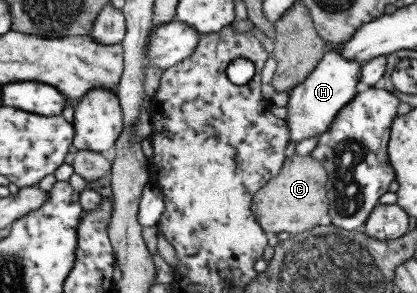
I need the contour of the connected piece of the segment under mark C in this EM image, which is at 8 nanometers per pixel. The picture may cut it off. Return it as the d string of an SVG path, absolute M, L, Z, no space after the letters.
M297 153L293 154L291 159L284 159L283 168L277 177L270 179L260 191L253 197L251 209L253 209L254 217L261 229L269 233L290 233L300 234L310 231L315 226L319 226L319 221L323 219L323 215L327 215L329 211L329 199L327 196L327 172L317 162L313 155L299 156Z

